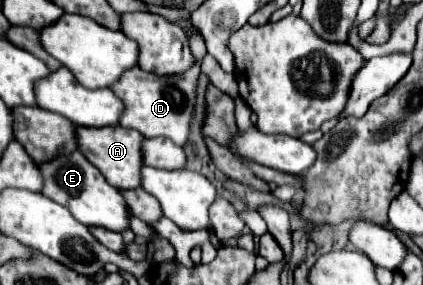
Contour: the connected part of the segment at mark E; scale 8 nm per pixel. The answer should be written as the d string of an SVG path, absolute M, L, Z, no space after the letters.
M74 152L72 156L58 156L52 160L52 164L40 164L40 172L44 172L44 196L50 200L66 206L72 216L86 224L86 226L100 226L114 232L124 232L130 228L130 212L124 202L124 196L120 190L110 186L106 178L100 174L98 168L94 168L84 154Z

